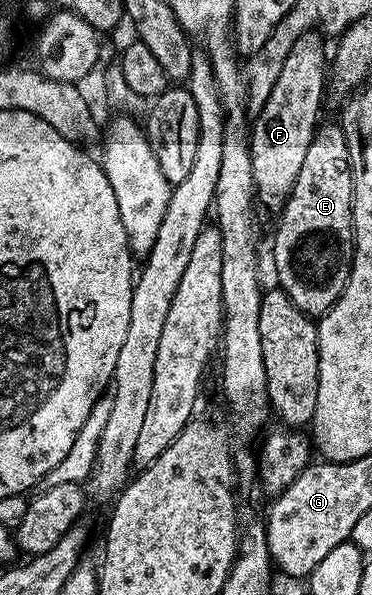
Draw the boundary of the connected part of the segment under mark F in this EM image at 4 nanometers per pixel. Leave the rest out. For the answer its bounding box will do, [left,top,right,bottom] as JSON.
[249,32,328,216]

